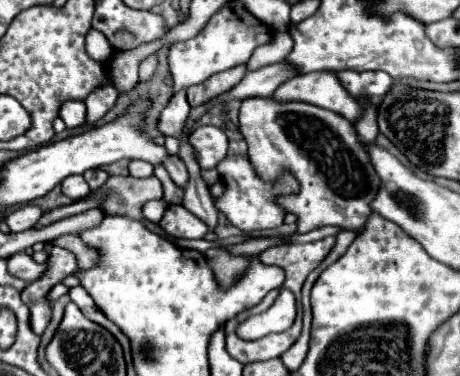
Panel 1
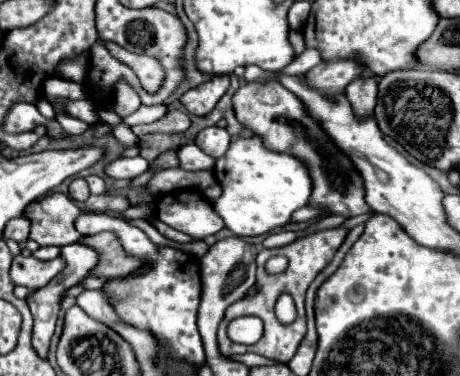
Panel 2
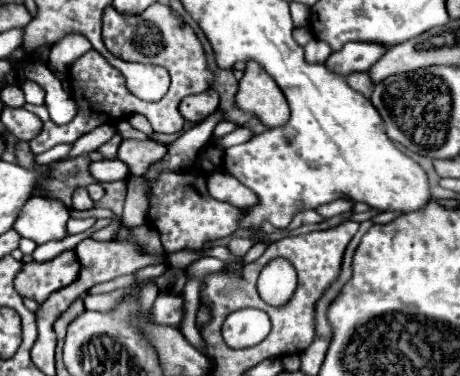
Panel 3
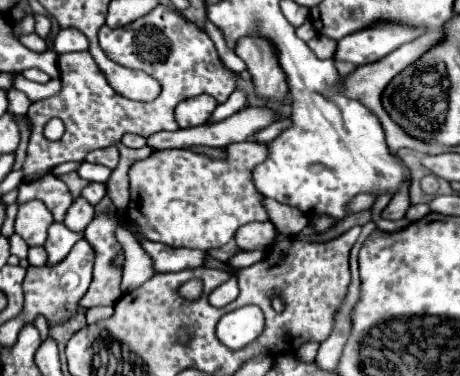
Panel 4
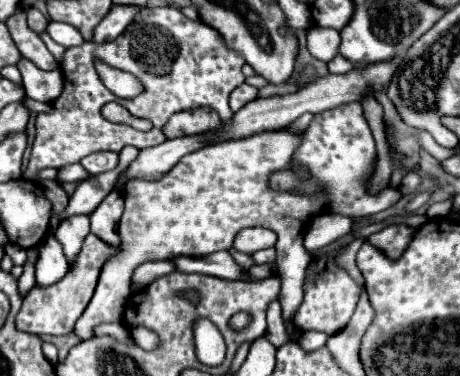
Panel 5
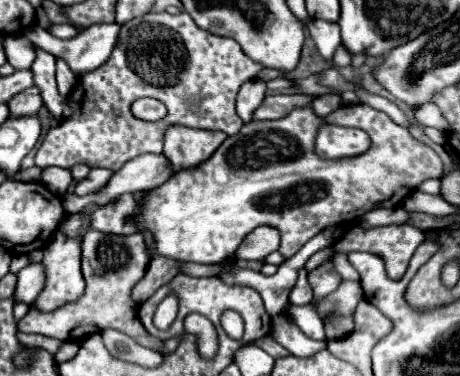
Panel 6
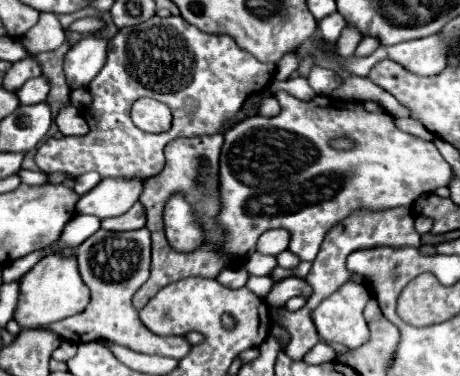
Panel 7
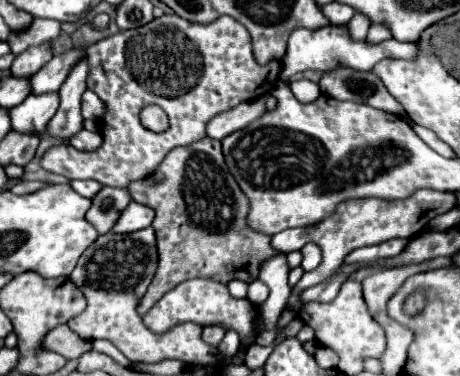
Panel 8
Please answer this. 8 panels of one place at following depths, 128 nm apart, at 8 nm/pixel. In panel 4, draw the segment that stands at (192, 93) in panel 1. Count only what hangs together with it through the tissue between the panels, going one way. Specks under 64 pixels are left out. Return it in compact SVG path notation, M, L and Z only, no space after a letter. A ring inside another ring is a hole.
M206 94L180 102L176 106L176 114L174 114L178 128L192 128L192 126L206 124L216 106L218 106L218 102Z

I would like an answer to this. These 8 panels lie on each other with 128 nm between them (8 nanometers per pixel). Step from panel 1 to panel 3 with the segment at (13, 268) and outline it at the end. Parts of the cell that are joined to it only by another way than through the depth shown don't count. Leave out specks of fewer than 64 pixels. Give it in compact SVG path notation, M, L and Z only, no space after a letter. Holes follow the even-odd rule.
M66 250L50 262L28 262L18 272L14 286L16 290L36 302L44 302L52 292L66 288L80 274L80 262L74 250Z

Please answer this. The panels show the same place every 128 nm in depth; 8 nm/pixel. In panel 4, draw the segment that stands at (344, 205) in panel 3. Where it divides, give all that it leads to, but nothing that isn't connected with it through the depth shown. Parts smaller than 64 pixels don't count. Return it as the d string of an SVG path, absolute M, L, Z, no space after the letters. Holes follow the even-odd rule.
M358 194L358 196L350 202L348 210L350 210L350 212L370 210L370 208L372 208L372 204L374 204L374 200L376 200L376 196L374 196L374 194Z

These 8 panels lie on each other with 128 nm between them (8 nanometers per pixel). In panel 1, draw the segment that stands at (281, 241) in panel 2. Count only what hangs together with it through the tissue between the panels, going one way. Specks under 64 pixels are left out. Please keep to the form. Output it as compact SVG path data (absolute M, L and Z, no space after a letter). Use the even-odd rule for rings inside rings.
M248 98L242 100L240 106L240 132L248 142L248 158L252 160L252 166L256 168L258 176L262 176L264 180L276 180L276 176L284 168L288 168L300 182L298 194L280 198L280 204L286 208L286 212L294 212L298 216L297 233L308 233L314 228L322 228L330 224L356 232L364 228L366 218L372 212L370 202L378 192L380 178L370 166L368 154L364 152L364 146L360 144L354 126L346 118L306 102L278 102L272 98Z

